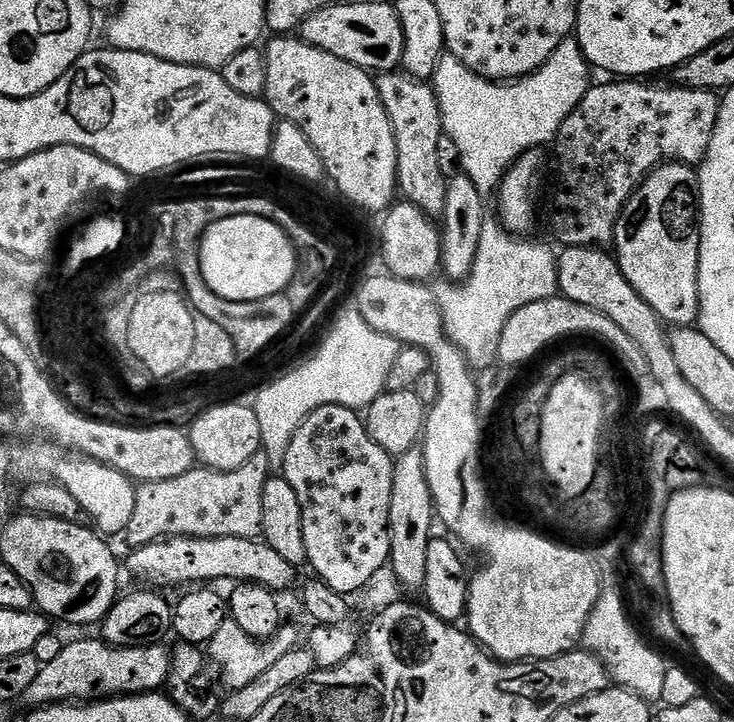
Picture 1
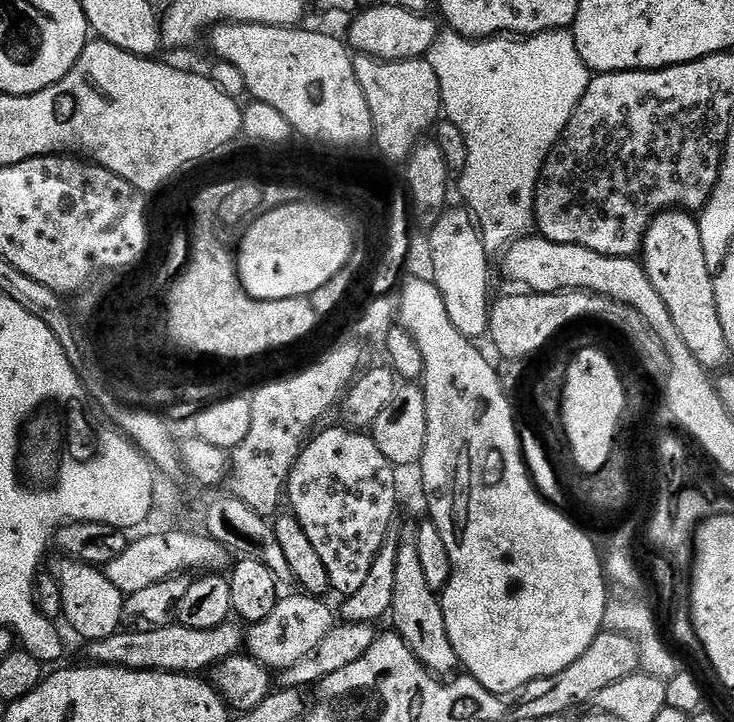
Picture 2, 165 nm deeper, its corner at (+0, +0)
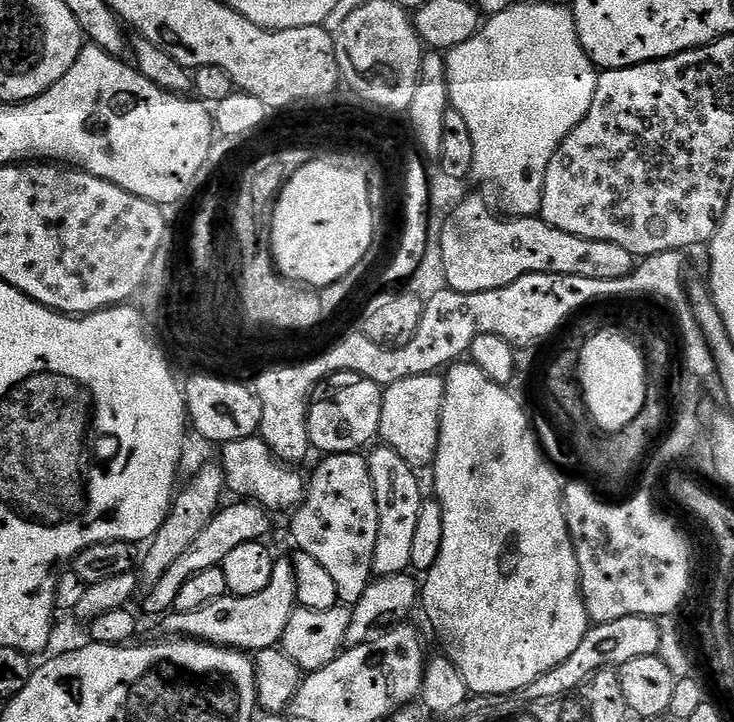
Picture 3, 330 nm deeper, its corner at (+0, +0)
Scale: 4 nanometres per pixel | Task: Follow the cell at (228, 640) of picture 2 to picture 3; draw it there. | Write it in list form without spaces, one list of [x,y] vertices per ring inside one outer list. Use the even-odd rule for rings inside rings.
[[[282,558],[276,560],[274,574],[270,578],[270,586],[253,596],[226,595],[218,598],[218,602],[210,602],[210,606],[202,606],[202,610],[190,610],[189,612],[173,611],[163,617],[162,623],[169,637],[201,640],[204,644],[216,644],[220,648],[237,648],[240,652],[259,654],[267,648],[277,647],[286,630],[286,622],[290,622],[290,614],[297,607],[296,579],[294,578],[294,566],[291,559]]]

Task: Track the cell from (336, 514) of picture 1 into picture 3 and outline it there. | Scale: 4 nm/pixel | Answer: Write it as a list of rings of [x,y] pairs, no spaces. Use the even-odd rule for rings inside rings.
[[[343,452],[342,454],[328,454],[312,476],[307,477],[304,490],[304,501],[299,508],[291,513],[292,540],[299,551],[310,554],[318,566],[325,568],[334,578],[334,586],[338,586],[340,604],[351,606],[357,604],[366,594],[369,584],[374,577],[374,545],[378,543],[378,502],[374,502],[374,482],[370,482],[370,470],[367,459],[360,452]]]

